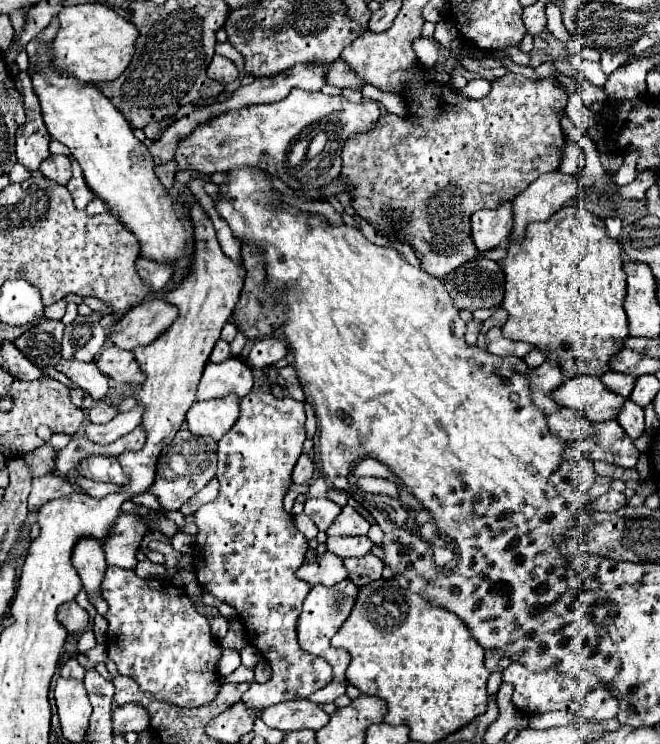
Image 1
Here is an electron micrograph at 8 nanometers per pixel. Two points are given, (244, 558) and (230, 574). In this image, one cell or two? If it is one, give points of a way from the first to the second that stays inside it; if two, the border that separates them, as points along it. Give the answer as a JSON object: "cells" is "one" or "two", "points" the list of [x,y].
{"cells":"one","points":[[238,565]]}

